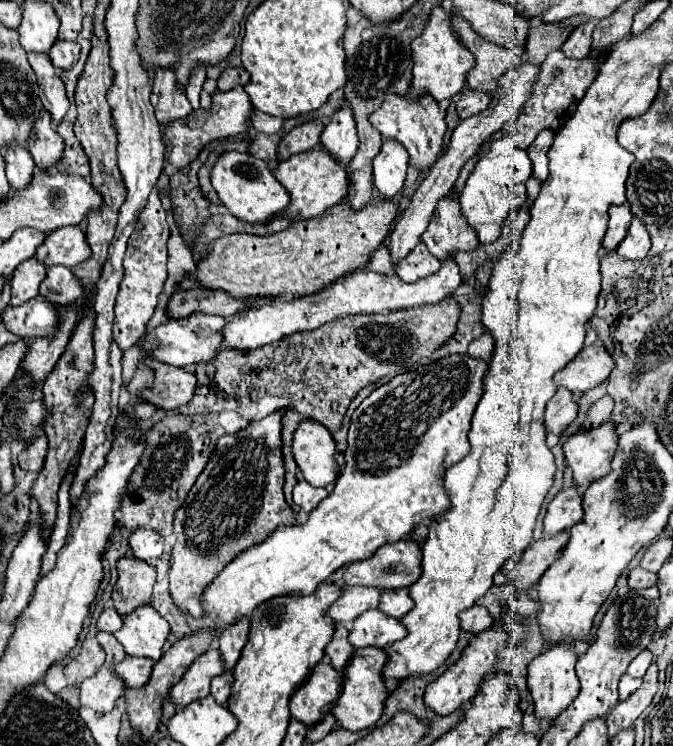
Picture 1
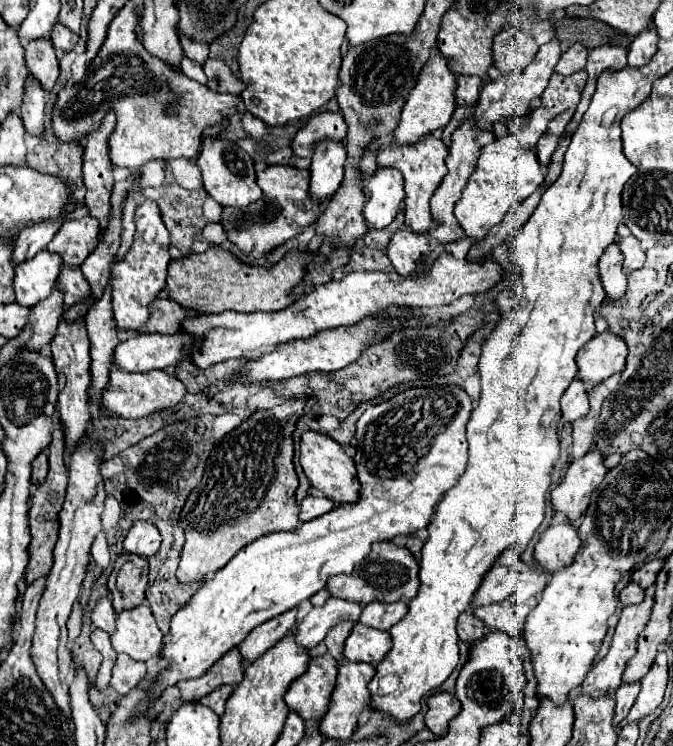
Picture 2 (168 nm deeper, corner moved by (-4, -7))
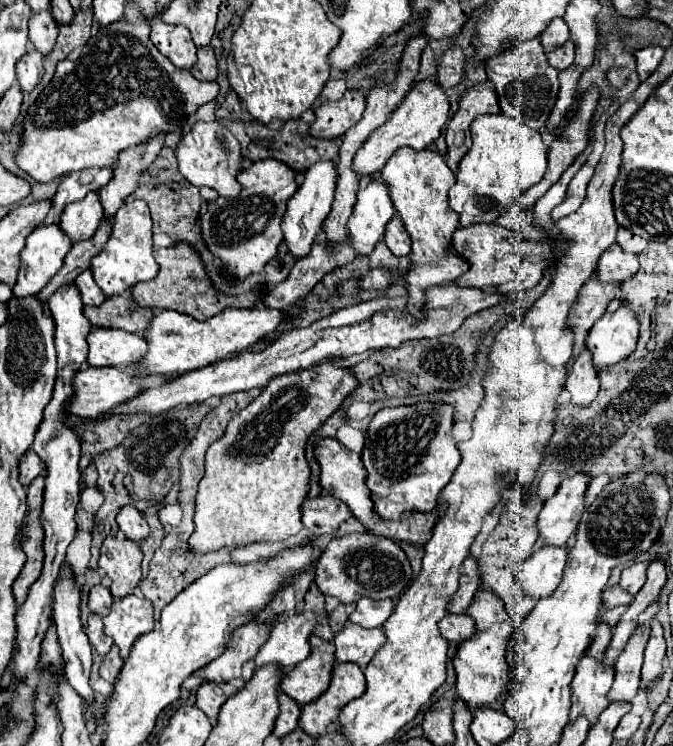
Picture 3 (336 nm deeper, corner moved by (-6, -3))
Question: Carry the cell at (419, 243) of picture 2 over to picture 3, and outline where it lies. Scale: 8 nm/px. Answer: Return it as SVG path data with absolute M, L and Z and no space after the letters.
M394 217L388 225L386 225L386 237L384 237L386 245L390 247L390 251L398 257L408 257L410 255L410 235L404 229L402 219Z

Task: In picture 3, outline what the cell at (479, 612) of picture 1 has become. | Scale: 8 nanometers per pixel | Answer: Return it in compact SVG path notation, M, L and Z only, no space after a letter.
M450 613L438 625L442 629L442 637L446 637L452 643L462 643L474 633L474 619L470 615Z

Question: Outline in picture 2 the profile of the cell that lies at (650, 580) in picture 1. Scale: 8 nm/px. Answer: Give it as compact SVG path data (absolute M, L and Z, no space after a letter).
M628 583L628 585L618 593L618 599L620 599L624 605L640 603L640 601L644 599L644 589L642 589L642 587L636 587L636 583Z

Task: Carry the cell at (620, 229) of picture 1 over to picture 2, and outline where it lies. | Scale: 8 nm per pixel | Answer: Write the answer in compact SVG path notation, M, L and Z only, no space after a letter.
M612 243L604 251L604 255L600 257L598 273L600 273L600 283L606 295L604 301L614 303L616 299L620 299L626 291L626 273L622 267L622 253L618 249L618 243Z

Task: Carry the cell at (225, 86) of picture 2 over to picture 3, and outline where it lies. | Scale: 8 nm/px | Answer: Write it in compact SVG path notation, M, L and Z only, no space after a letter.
M210 47L198 49L198 63L190 69L190 73L196 75L196 79L200 79L200 81L216 81L218 61L216 61L216 55Z

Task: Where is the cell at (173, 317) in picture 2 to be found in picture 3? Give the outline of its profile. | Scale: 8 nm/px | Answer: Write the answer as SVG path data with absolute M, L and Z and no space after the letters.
M132 293L106 299L100 307L84 307L84 315L96 327L114 327L130 333L144 335L150 319L154 317L152 307L142 307L132 299Z

